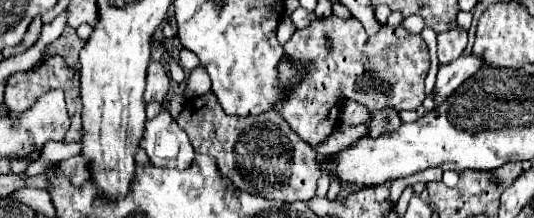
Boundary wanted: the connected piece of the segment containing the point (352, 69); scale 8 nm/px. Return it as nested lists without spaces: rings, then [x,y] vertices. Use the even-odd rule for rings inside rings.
[[[329,16],[329,18],[319,18],[311,22],[303,30],[295,30],[295,34],[283,44],[283,48],[285,48],[285,54],[305,64],[305,72],[299,84],[285,94],[281,102],[281,114],[289,122],[289,126],[299,134],[299,138],[303,138],[313,148],[331,134],[335,121],[339,120],[341,113],[339,107],[343,101],[355,100],[359,104],[365,104],[369,110],[377,110],[383,106],[395,106],[397,110],[417,110],[423,104],[423,98],[425,98],[423,80],[431,64],[429,50],[419,34],[407,34],[403,26],[397,26],[397,28],[383,26],[379,34],[367,36],[359,20],[355,18],[341,20],[337,16]],[[327,36],[331,38],[331,50],[327,50],[325,46]]]

